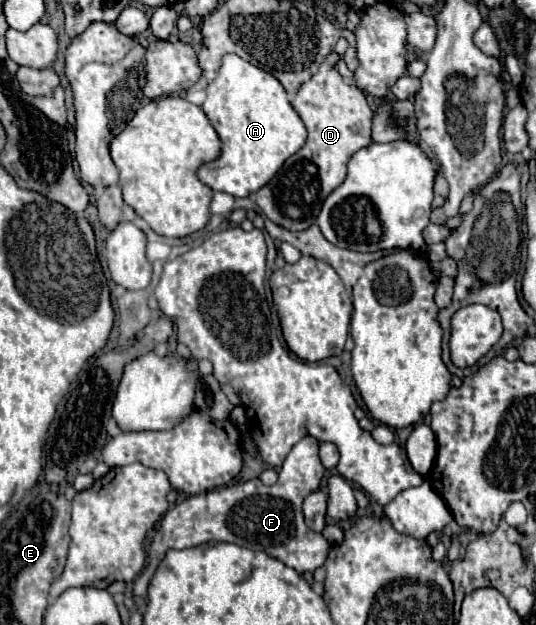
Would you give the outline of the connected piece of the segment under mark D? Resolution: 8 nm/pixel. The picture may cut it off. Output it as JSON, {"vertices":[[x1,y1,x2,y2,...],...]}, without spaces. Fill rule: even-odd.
{"vertices":[[333,52,321,64,319,72,291,96,291,104,309,132,307,142,257,192,257,204,263,214,291,232,303,232,315,224,325,198,345,180,347,162,353,152,371,144,373,110,369,108,365,94,341,78,335,68,337,62,339,56]]}

